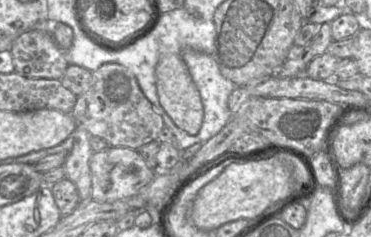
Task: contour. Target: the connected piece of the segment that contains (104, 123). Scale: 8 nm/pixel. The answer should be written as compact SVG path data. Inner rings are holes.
M104 63L92 71L89 87L77 97L71 115L78 127L104 139L110 147L136 150L157 140L160 131L165 127L162 117L141 91L134 74L118 63Z

